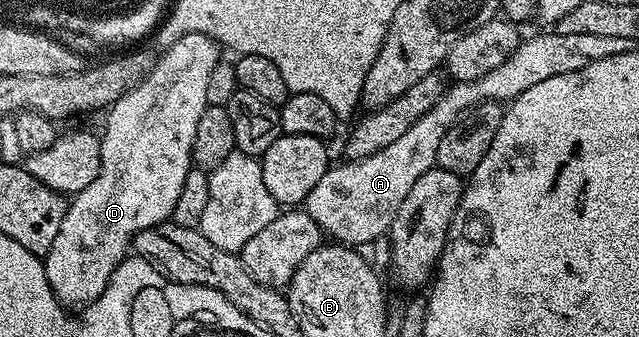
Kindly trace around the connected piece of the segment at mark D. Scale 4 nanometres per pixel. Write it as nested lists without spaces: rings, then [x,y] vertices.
[[[204,33],[185,34],[181,39],[177,39],[177,43],[168,45],[162,50],[163,57],[161,53],[161,56],[155,62],[155,66],[151,69],[151,74],[140,85],[133,87],[125,95],[121,95],[121,99],[117,99],[117,103],[113,103],[110,109],[106,110],[105,117],[107,117],[107,122],[104,123],[103,133],[101,132],[99,137],[101,171],[97,175],[97,179],[93,179],[93,183],[89,183],[89,187],[85,187],[80,193],[74,194],[70,198],[67,214],[61,223],[61,227],[57,227],[57,236],[53,238],[51,250],[42,258],[45,275],[49,279],[55,298],[63,302],[64,306],[72,307],[71,305],[79,305],[78,307],[86,307],[91,302],[96,301],[105,291],[113,271],[121,264],[123,258],[128,256],[129,246],[134,242],[136,235],[149,227],[171,221],[171,212],[173,211],[173,206],[177,203],[177,198],[181,195],[181,186],[185,184],[185,175],[189,175],[189,171],[193,167],[191,160],[193,135],[197,135],[197,123],[201,120],[203,112],[207,110],[206,92],[208,90],[209,75],[212,74],[214,68],[221,62],[219,52],[221,52],[221,46],[214,37]]]

